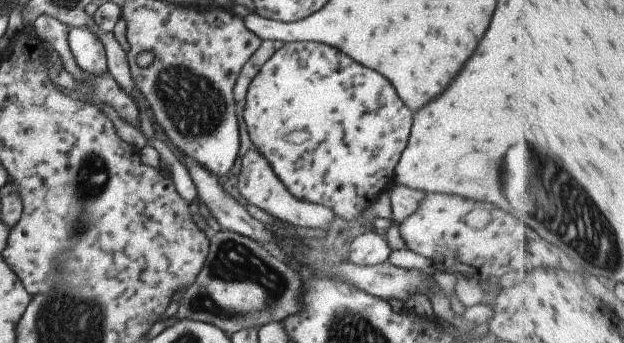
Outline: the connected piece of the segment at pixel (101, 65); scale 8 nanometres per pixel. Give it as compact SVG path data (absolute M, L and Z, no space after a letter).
M83 25L70 28L66 41L82 70L93 74L107 72L106 50L98 33L91 27Z

